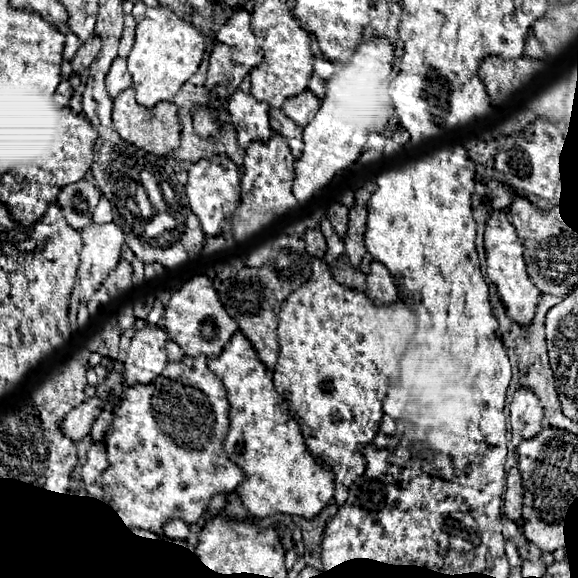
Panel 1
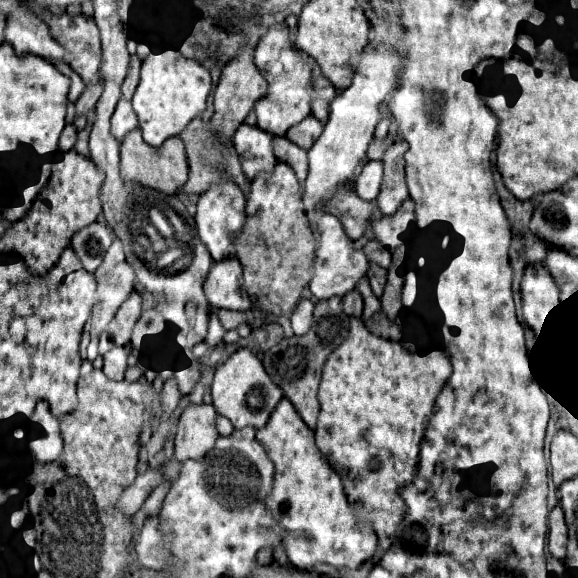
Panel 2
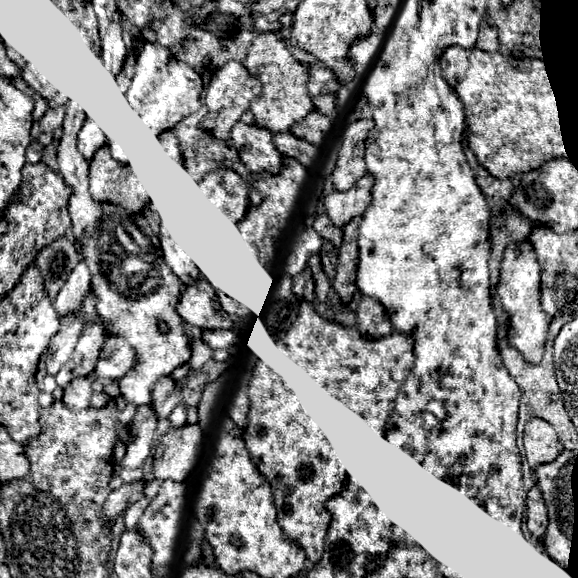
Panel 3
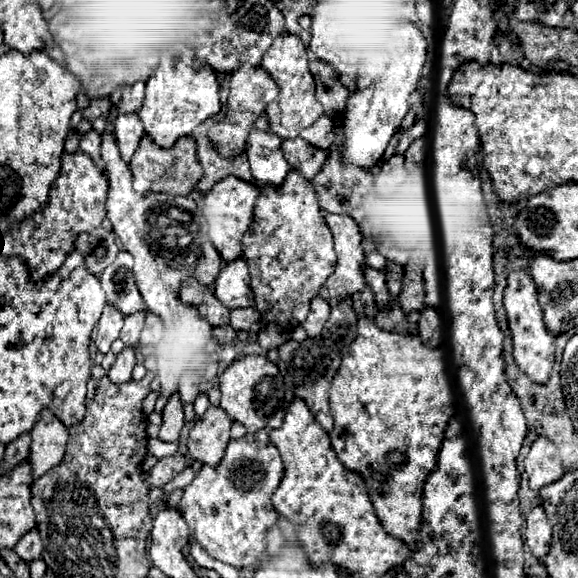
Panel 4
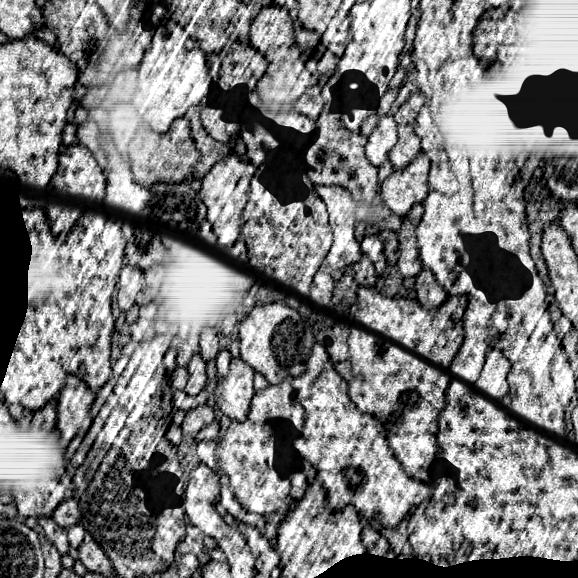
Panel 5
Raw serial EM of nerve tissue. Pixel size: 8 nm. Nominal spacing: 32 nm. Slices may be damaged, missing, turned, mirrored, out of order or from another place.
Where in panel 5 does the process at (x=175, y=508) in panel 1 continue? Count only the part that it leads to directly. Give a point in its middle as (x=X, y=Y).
(x=259, y=455)

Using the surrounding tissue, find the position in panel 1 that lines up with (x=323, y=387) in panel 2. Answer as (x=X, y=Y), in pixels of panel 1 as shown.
(x=282, y=328)

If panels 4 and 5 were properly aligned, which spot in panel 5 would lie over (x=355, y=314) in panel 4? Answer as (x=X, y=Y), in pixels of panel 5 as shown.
(x=358, y=284)

